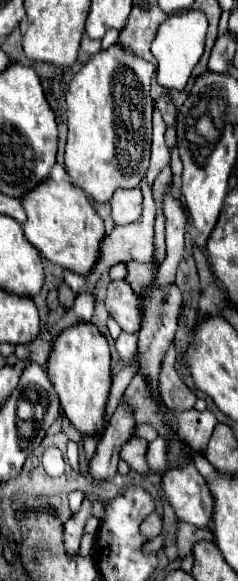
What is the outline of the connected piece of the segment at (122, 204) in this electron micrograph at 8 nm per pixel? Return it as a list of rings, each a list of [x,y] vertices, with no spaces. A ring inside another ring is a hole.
[[[116,189],[110,199],[112,217],[116,225],[128,225],[140,219],[142,213],[142,195],[140,189]]]

